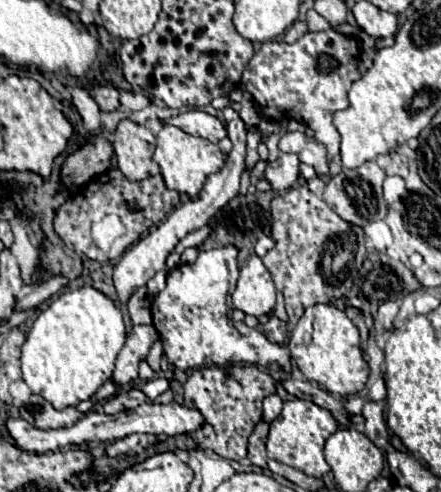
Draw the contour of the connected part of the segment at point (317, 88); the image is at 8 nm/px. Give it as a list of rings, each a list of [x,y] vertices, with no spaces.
[[[335,30],[325,32],[307,32],[297,42],[287,44],[279,40],[263,42],[261,48],[255,52],[255,56],[249,60],[245,72],[243,72],[243,84],[251,92],[259,114],[269,120],[279,118],[295,118],[305,122],[314,132],[314,138],[327,148],[327,156],[333,158],[339,154],[339,134],[335,132],[335,126],[331,124],[331,116],[337,110],[347,108],[347,90],[351,88],[353,80],[357,80],[361,74],[357,72],[357,54],[359,44],[355,38],[345,36]]]

